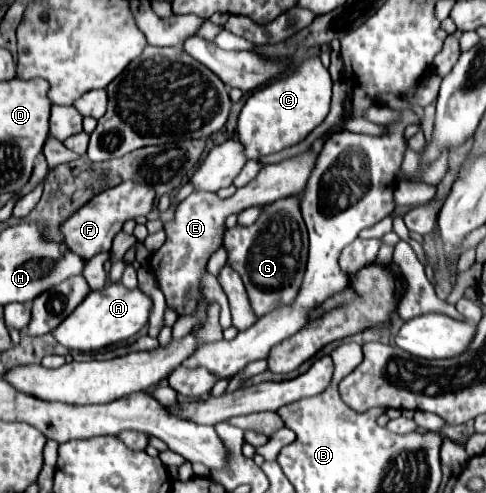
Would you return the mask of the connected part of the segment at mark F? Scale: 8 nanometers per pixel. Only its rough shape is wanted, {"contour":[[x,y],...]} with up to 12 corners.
{"contour":[[133,181],[105,189],[63,223],[63,241],[91,259],[155,193]]}

